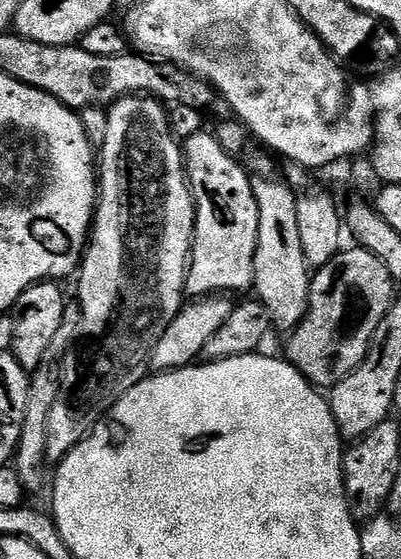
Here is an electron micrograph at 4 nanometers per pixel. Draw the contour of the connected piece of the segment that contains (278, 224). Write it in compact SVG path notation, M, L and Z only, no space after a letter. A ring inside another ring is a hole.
M262 182L254 186L254 199L258 209L258 239L252 290L258 293L255 294L257 301L262 302L270 314L273 329L286 336L298 327L306 312L312 277L312 268L304 256L304 244L300 244L300 228L296 221L298 198L286 186Z

